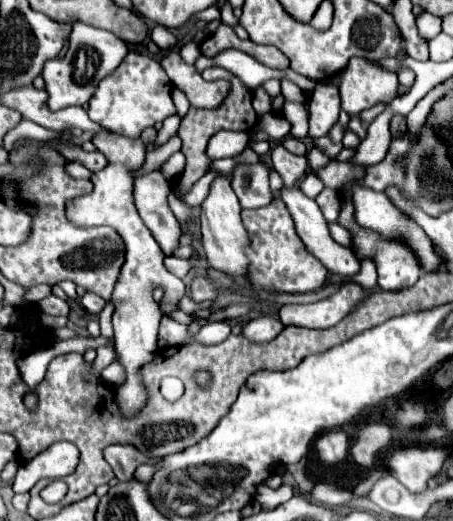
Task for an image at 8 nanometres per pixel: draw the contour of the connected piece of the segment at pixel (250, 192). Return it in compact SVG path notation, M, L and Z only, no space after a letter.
M265 162L235 164L231 172L231 186L241 202L241 208L261 208L273 198L269 190L269 166Z

